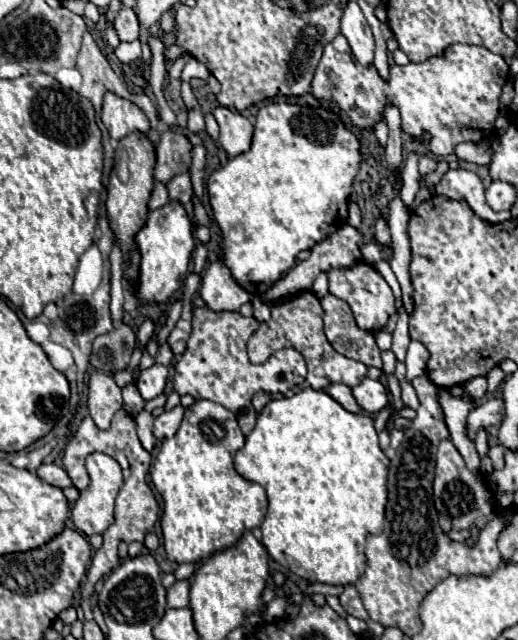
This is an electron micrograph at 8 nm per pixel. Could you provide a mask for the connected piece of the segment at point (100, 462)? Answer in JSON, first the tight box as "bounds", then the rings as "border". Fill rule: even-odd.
{"bounds":[72,452,122,536],"border":[[[100,452],[88,456],[86,468],[90,474],[90,486],[84,492],[80,492],[80,498],[72,504],[72,522],[86,536],[104,534],[108,526],[114,522],[114,500],[122,484],[122,470],[114,458]]]}

